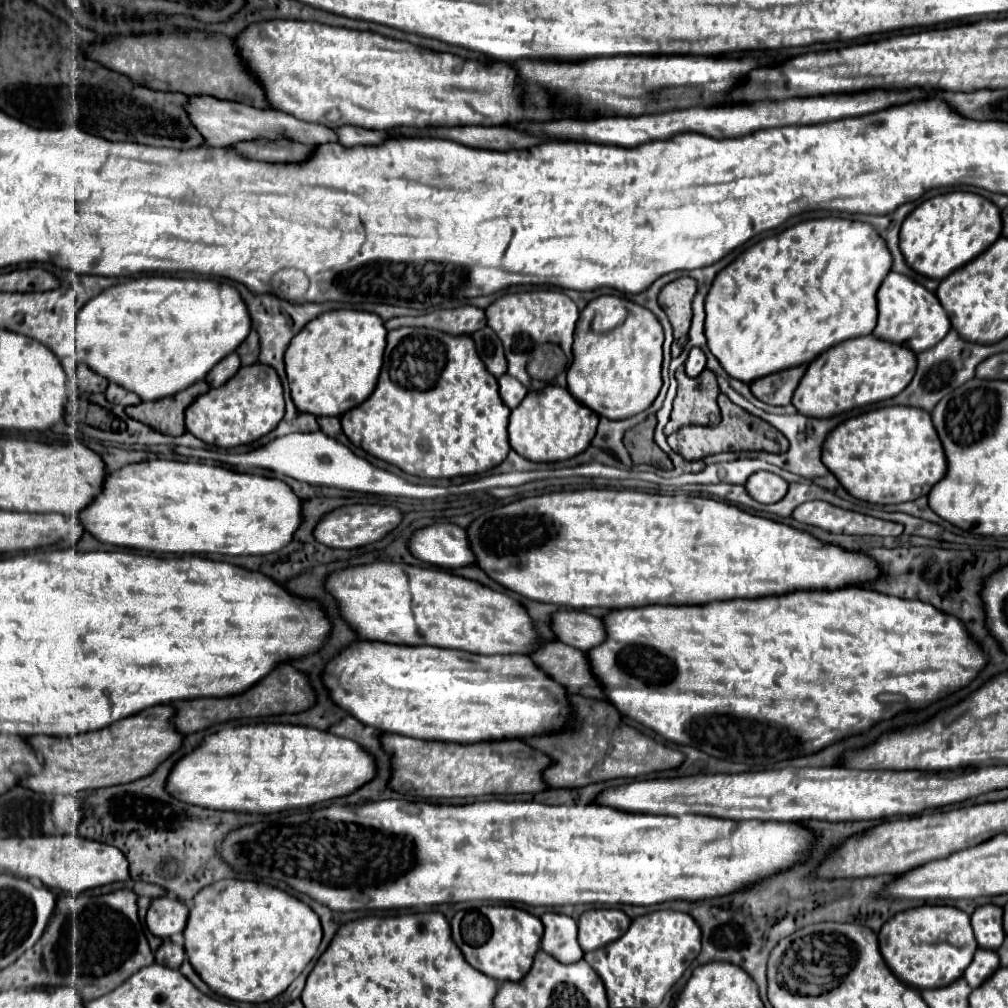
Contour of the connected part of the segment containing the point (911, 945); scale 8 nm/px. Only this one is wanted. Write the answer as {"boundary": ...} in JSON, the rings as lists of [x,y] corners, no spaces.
{"boundary":[[[922,905],[894,915],[882,925],[878,941],[880,953],[890,965],[892,973],[918,989],[934,989],[954,983],[958,977],[962,977],[978,949],[970,927],[970,917],[948,905]]]}

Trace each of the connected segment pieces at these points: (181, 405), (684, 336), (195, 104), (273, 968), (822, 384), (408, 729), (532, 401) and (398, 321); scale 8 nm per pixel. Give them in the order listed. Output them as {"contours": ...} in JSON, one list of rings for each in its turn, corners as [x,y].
{"contours":[[[[200,381],[194,387],[176,393],[174,397],[126,407],[126,415],[150,425],[152,429],[156,429],[164,435],[182,435],[182,433],[186,433],[186,427],[184,427],[186,407],[208,389],[210,387],[206,385],[206,381]]],[[[680,277],[670,281],[658,295],[660,307],[666,311],[674,327],[672,357],[678,357],[688,341],[688,329],[692,319],[692,299],[696,295],[696,281],[692,277]]],[[[204,95],[188,97],[184,111],[186,111],[188,119],[194,123],[194,127],[200,131],[200,135],[206,139],[206,143],[212,147],[228,147],[236,141],[250,141],[250,139],[260,139],[260,137],[276,139],[280,133],[282,135],[288,133],[294,141],[310,143],[310,145],[324,145],[324,143],[336,141],[334,131],[326,125],[306,123],[306,121],[300,121],[282,111],[258,109],[258,107],[250,107],[246,103],[226,101],[226,99],[218,99],[218,97],[204,97]]],[[[224,879],[204,887],[194,897],[194,907],[184,929],[184,939],[190,965],[214,993],[232,1001],[264,1003],[284,993],[290,983],[304,971],[320,947],[322,927],[318,915],[308,905],[280,889],[254,881]]],[[[874,335],[854,337],[830,347],[808,365],[792,403],[806,417],[832,417],[854,407],[896,397],[912,381],[914,369],[916,355],[904,345],[894,345]]],[[[354,641],[340,649],[322,671],[330,699],[362,721],[384,733],[434,741],[484,741],[504,737],[530,737],[560,731],[568,719],[566,689],[540,671],[528,655],[474,655],[440,647],[408,647],[384,641]]],[[[546,385],[540,391],[532,391],[512,411],[508,423],[510,447],[524,459],[536,463],[564,461],[582,453],[594,439],[598,427],[598,415],[576,401],[564,387]]],[[[464,305],[456,309],[432,311],[420,317],[394,317],[388,319],[384,325],[388,331],[398,327],[430,327],[450,335],[472,335],[474,331],[486,327],[486,315],[474,305]]]]}

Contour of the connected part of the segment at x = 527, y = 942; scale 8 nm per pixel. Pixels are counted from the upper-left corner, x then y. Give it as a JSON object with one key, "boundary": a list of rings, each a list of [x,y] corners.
{"boundary":[[[509,905],[482,907],[482,909],[478,909],[478,913],[480,913],[480,921],[482,921],[480,939],[456,941],[456,945],[464,953],[466,961],[480,973],[484,973],[496,981],[520,981],[530,971],[532,959],[534,959],[536,951],[540,949],[540,939],[544,933],[542,921],[524,909]]]}

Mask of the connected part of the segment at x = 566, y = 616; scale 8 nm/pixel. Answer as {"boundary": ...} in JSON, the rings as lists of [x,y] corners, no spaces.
{"boundary":[[[556,611],[550,619],[554,637],[580,651],[588,651],[600,645],[606,637],[602,619],[584,611]]]}

